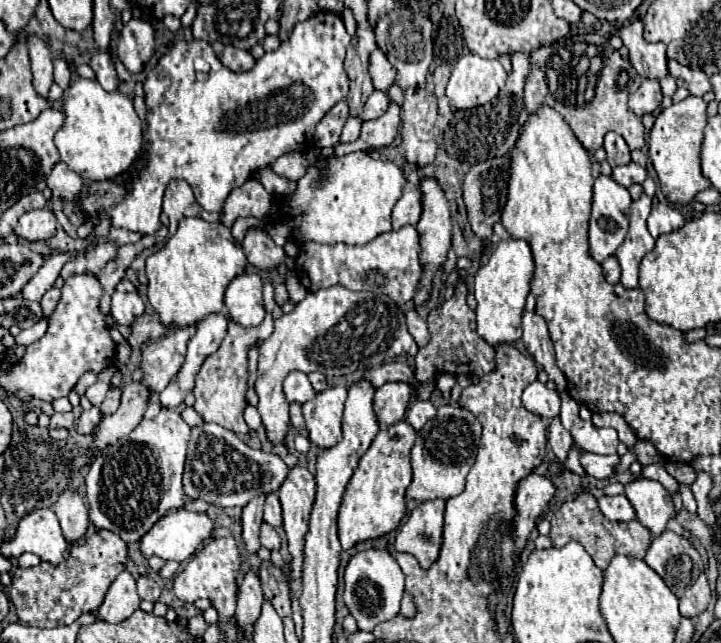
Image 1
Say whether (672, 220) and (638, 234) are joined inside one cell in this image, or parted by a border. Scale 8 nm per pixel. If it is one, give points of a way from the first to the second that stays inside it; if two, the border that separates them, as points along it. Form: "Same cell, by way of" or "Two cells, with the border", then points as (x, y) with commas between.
Two cells, with the border (654, 200), (652, 203), (651, 213), (649, 214), (647, 220), (647, 224), (651, 236), (653, 236), (654, 239), (656, 239)

